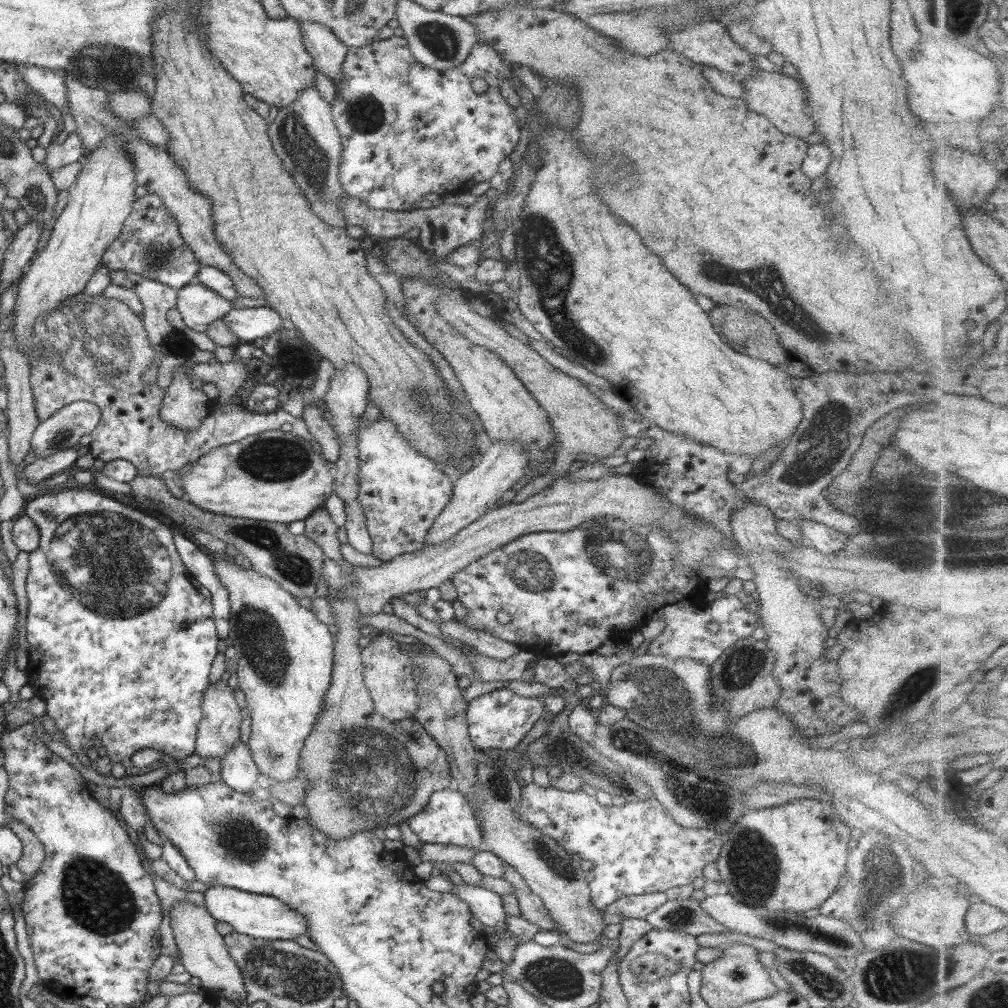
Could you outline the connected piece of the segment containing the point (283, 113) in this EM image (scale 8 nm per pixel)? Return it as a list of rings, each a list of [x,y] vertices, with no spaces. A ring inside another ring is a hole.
[[[311,86],[310,88],[305,88],[300,93],[300,96],[297,96],[296,102],[290,104],[288,108],[279,109],[277,117],[268,125],[268,136],[275,153],[283,162],[284,168],[292,173],[292,178],[298,188],[308,199],[312,212],[328,226],[346,228],[343,217],[343,204],[345,204],[345,196],[348,194],[339,181],[341,138],[331,113],[331,104],[322,99],[315,86]]]

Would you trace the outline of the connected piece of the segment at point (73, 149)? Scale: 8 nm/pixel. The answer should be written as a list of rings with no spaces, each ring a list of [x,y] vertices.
[[[76,132],[62,133],[60,138],[53,138],[45,149],[44,162],[47,170],[56,170],[79,162],[83,155],[83,141]]]

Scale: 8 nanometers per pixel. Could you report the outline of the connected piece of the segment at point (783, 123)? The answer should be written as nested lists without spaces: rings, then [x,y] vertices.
[[[763,70],[754,71],[755,74],[743,80],[745,84],[744,100],[748,108],[758,114],[766,116],[770,122],[780,129],[780,132],[805,139],[814,132],[814,124],[807,121],[805,106],[807,106],[807,92],[805,86],[797,77],[790,77],[783,73],[770,73]]]

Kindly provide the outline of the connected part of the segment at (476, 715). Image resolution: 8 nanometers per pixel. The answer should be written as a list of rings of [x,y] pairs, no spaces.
[[[500,688],[468,703],[466,713],[468,735],[476,750],[514,749],[534,728],[534,724],[547,713],[545,703],[539,698],[520,696],[511,689]]]

